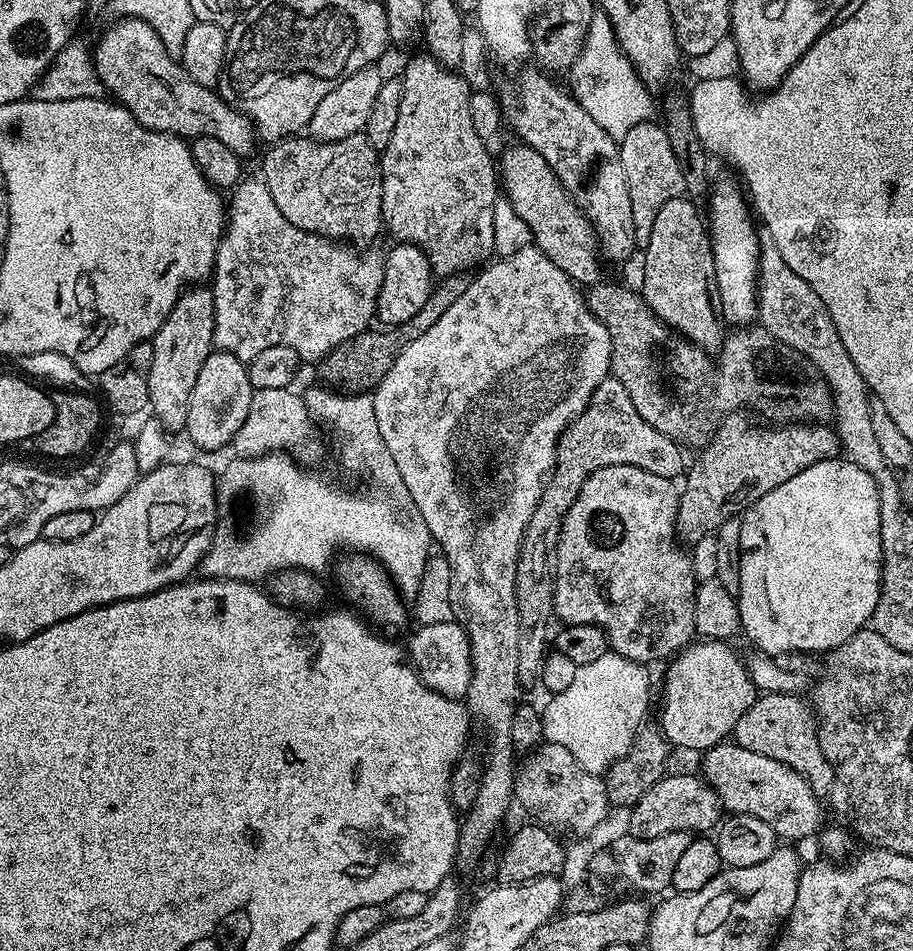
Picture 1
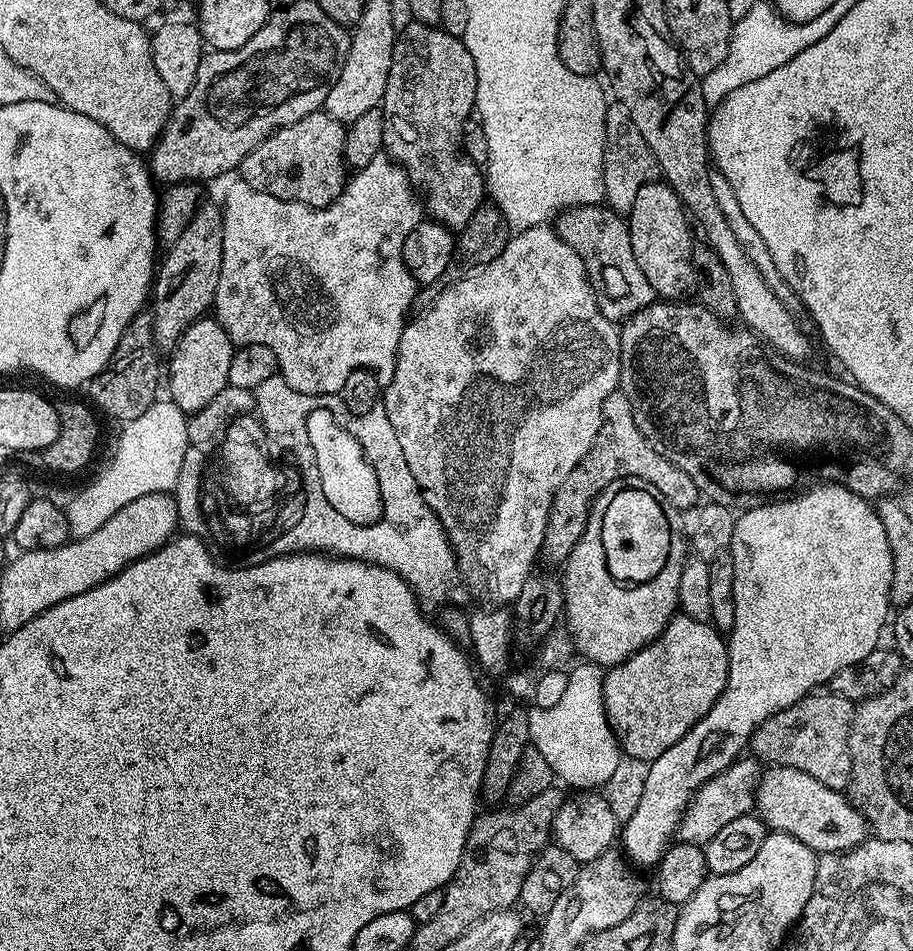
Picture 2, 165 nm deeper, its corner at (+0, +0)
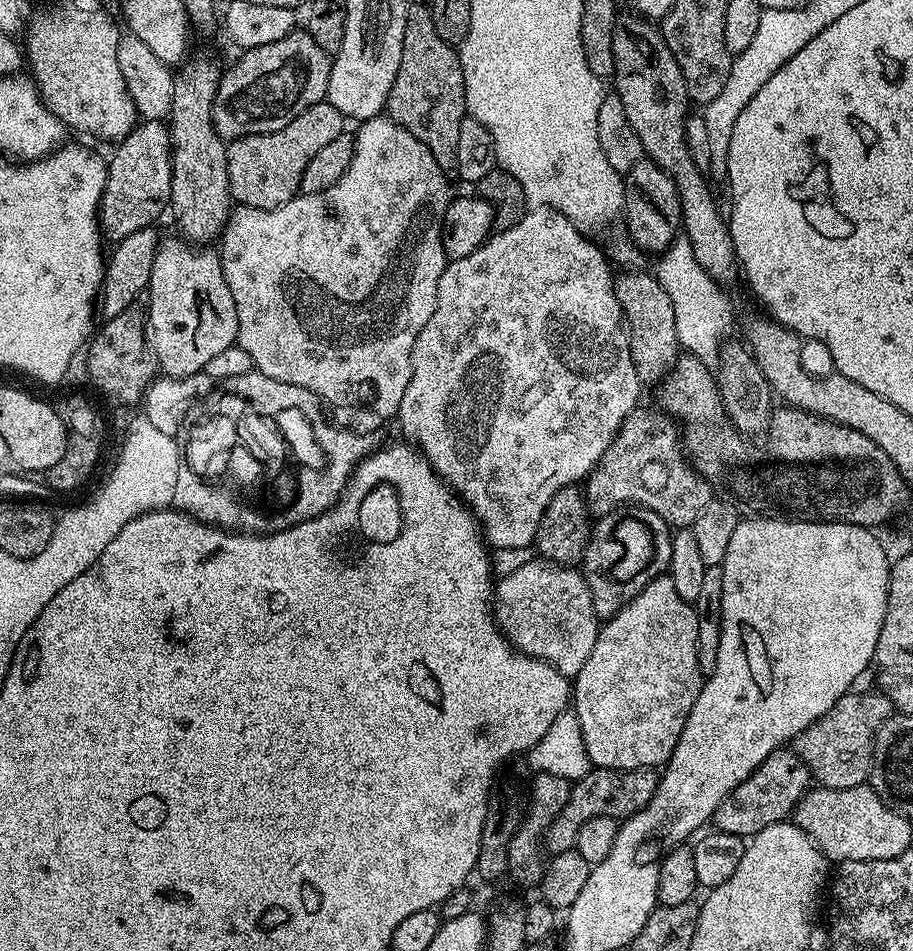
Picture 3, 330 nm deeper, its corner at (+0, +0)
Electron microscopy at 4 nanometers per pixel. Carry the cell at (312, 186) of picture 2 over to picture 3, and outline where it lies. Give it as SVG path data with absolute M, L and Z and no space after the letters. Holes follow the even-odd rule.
M321 102L302 110L290 126L261 136L243 136L228 144L226 170L233 201L245 208L277 208L290 202L300 191L302 170L322 146L345 135L346 118L335 106Z

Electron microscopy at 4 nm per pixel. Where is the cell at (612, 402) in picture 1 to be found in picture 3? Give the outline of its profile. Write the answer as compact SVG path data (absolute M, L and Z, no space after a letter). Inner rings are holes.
M640 406L629 414L606 454L602 454L596 467L588 473L586 499L593 517L606 516L632 505L654 510L673 529L687 528L713 500L712 485L692 467L682 447L677 421L663 411L655 411L647 412Z

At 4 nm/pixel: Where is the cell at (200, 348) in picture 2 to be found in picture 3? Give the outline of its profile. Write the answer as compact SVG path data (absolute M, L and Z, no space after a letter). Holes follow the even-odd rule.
M183 238L175 239L161 239L154 254L146 289L146 335L149 349L163 375L192 376L195 372L203 372L210 358L236 343L238 310L234 306L230 286L226 286L219 251L212 246L197 246Z

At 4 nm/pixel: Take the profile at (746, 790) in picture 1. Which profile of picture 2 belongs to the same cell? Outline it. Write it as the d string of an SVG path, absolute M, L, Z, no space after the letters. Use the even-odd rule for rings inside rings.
M772 766L761 775L755 811L771 831L790 834L790 838L798 838L798 842L810 846L817 854L848 852L863 844L870 832L863 814L844 792L822 786L810 774L793 768Z

